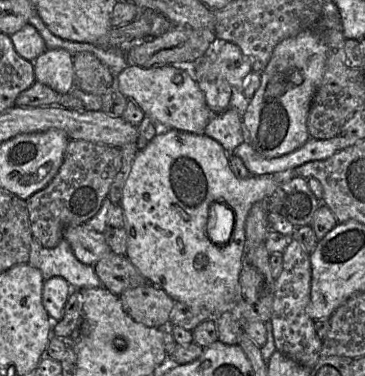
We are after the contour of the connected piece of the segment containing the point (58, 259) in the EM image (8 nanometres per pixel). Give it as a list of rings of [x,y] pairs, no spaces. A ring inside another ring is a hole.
[[[33,239],[28,264],[39,269],[44,280],[59,276],[64,278],[72,289],[102,286],[94,266],[81,263],[64,239],[54,248],[43,247],[38,240]]]

